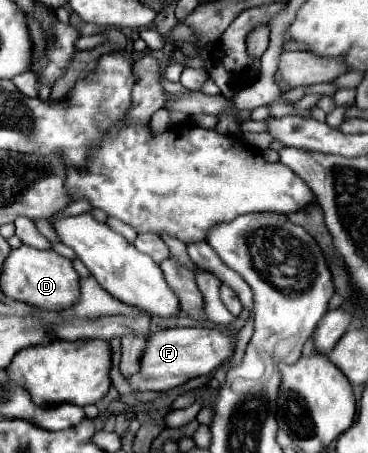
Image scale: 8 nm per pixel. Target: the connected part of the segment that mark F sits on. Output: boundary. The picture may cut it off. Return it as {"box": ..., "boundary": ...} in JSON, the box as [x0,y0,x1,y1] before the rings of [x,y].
{"box":[127,327,235,391],"boundary":[[[175,327],[151,333],[145,351],[139,359],[139,371],[129,375],[127,381],[133,391],[165,391],[183,385],[193,377],[209,375],[213,369],[217,369],[231,357],[233,347],[235,335],[205,327]]]}

